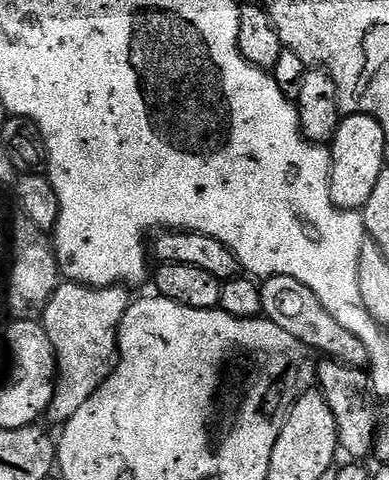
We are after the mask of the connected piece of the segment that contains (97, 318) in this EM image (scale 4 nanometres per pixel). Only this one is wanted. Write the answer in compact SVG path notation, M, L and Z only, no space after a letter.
M63 283L48 301L41 318L42 336L51 344L57 372L55 390L45 414L56 427L67 424L73 415L115 369L119 347L119 328L129 304L128 290L93 289L89 285Z

